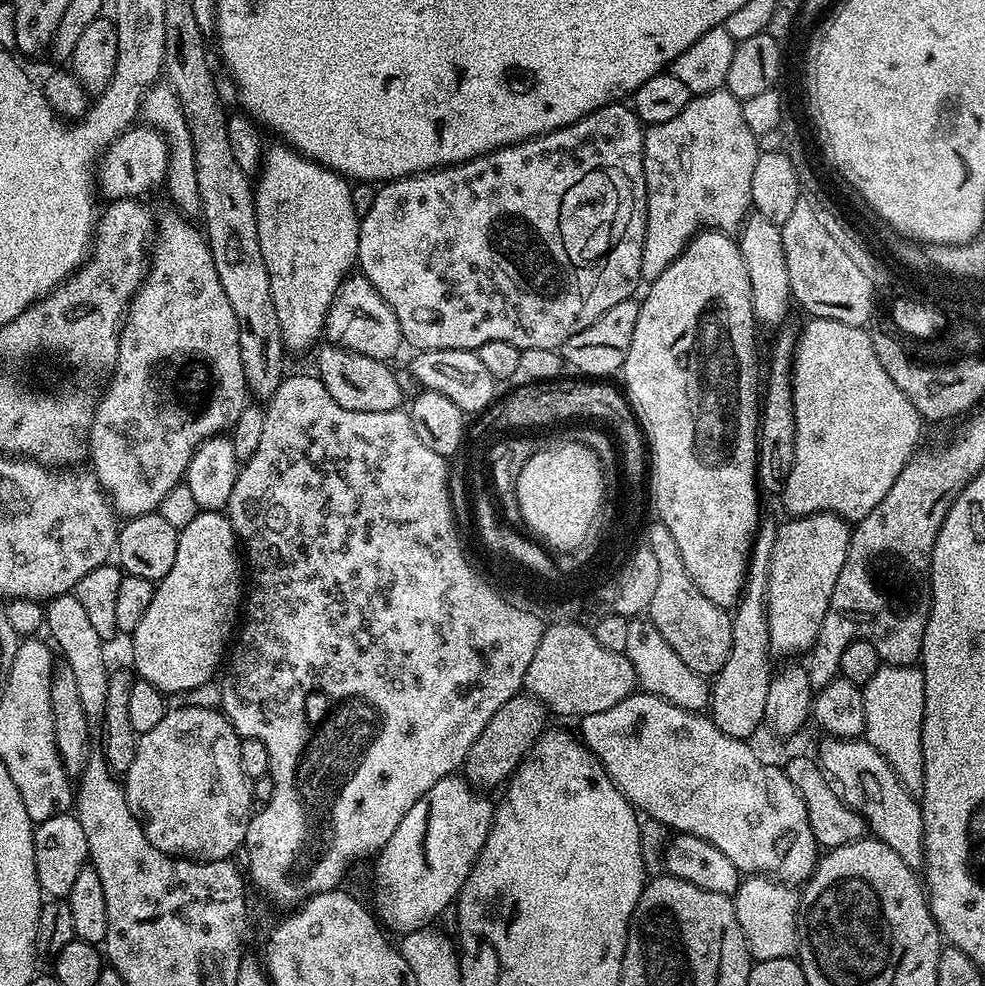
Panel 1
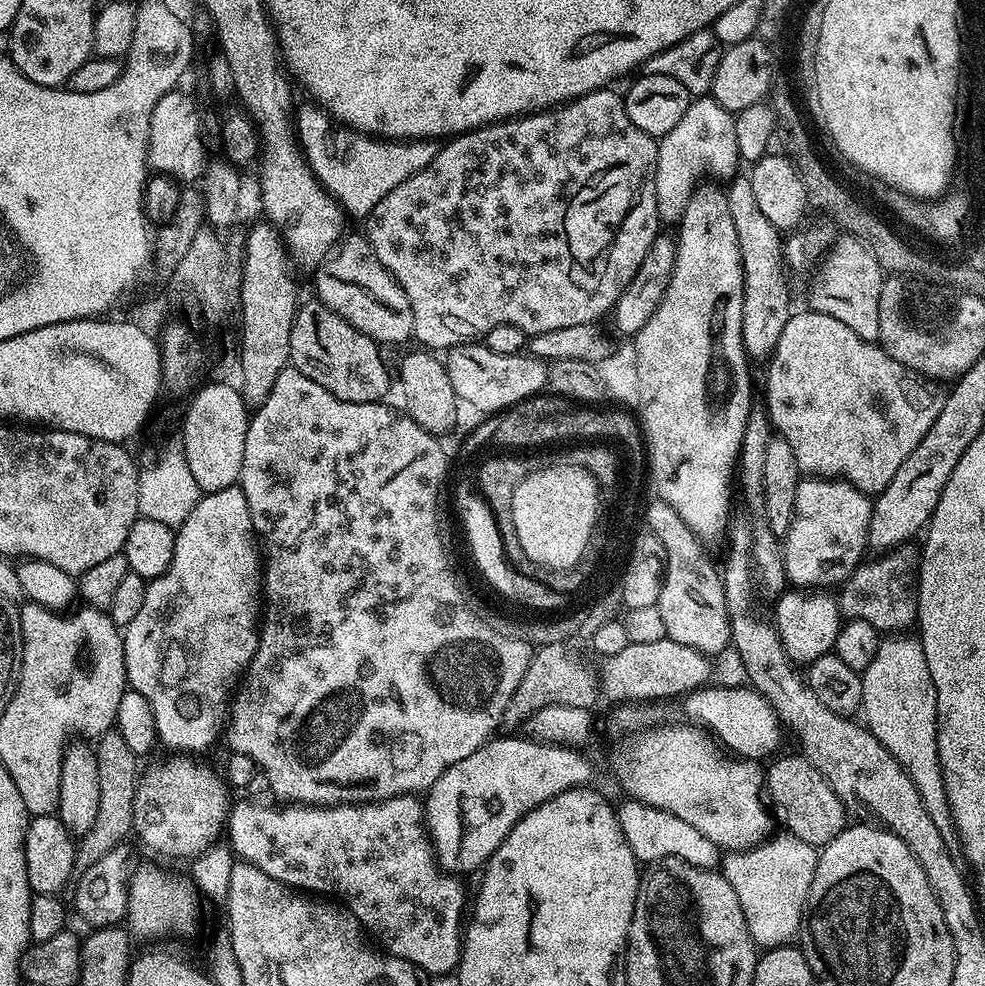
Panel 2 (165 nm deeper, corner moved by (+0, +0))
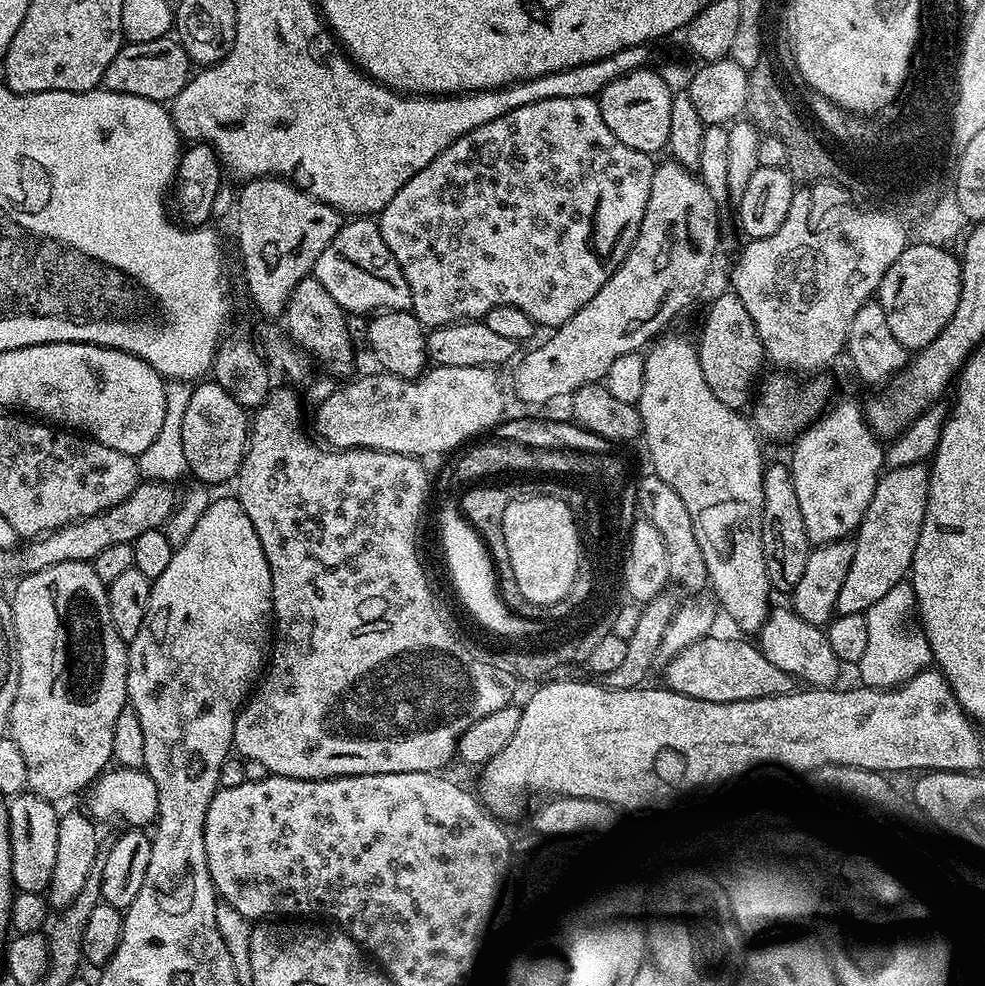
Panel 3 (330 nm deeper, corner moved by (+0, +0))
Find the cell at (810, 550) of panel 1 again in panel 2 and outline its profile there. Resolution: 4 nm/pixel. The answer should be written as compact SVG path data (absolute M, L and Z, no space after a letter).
M804 478L801 479L798 486L798 494L794 498L794 518L792 525L788 531L788 535L783 539L784 545L784 575L789 581L792 580L796 586L832 586L828 584L843 585L844 581L860 567L865 559L864 552L869 551L868 547L868 531L870 530L870 518L872 517L873 501L870 499L869 493L860 492L852 483L844 478Z

